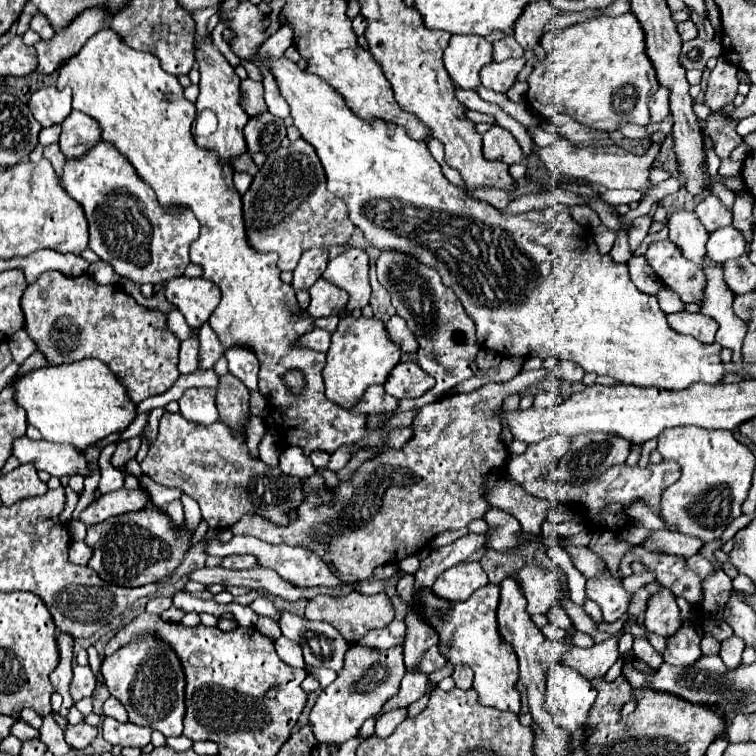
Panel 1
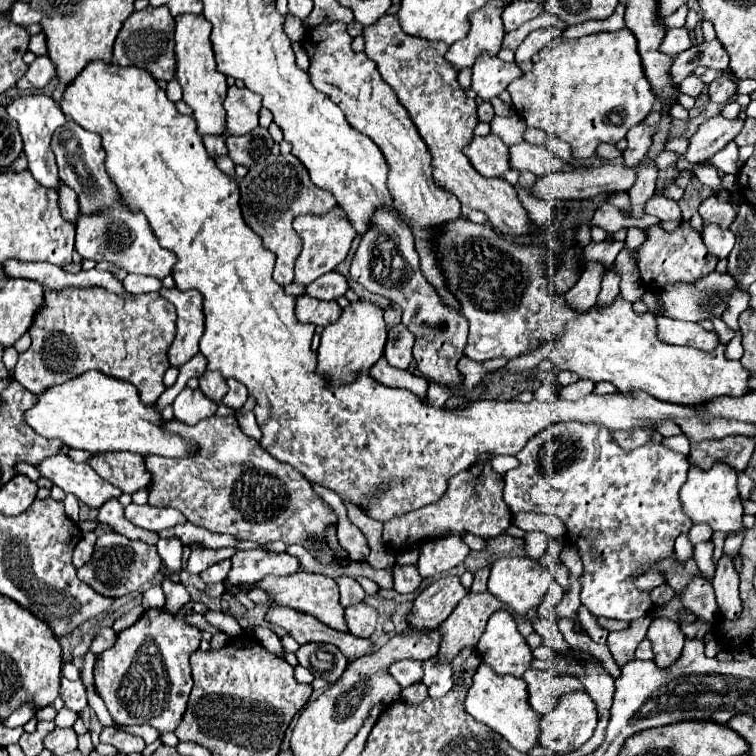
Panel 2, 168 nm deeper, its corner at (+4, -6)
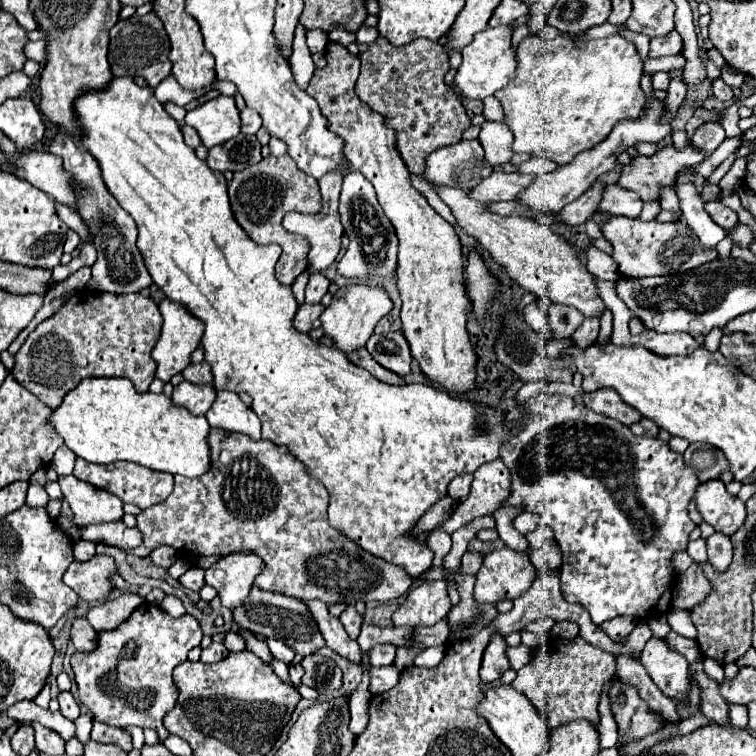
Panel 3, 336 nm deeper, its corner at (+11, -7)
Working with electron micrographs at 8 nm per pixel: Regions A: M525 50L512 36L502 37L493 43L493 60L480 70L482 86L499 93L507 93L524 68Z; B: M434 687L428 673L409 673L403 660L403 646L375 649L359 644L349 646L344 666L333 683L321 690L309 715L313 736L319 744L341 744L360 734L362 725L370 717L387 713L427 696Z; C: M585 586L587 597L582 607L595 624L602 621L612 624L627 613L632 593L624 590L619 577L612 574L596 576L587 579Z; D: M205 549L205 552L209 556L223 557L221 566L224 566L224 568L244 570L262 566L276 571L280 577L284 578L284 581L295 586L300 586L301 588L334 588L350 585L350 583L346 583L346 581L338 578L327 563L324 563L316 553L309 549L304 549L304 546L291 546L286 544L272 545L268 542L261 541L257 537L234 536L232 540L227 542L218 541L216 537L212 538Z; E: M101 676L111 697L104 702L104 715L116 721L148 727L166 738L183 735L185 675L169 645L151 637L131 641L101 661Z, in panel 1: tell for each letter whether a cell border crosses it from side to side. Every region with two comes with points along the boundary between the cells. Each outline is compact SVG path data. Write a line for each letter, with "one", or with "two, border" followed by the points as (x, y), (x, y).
A: two, border (523, 56), (508, 58), (500, 62), (493, 60)
B: two, border (407, 672), (401, 678), (399, 690), (381, 708), (381, 713)
C: two, border (587, 596), (597, 604), (603, 620)
D: two, border (223, 558), (233, 553), (248, 553), (256, 558), (256, 562), (259, 565)
E: two, border (111, 696), (121, 704), (126, 711), (128, 719)

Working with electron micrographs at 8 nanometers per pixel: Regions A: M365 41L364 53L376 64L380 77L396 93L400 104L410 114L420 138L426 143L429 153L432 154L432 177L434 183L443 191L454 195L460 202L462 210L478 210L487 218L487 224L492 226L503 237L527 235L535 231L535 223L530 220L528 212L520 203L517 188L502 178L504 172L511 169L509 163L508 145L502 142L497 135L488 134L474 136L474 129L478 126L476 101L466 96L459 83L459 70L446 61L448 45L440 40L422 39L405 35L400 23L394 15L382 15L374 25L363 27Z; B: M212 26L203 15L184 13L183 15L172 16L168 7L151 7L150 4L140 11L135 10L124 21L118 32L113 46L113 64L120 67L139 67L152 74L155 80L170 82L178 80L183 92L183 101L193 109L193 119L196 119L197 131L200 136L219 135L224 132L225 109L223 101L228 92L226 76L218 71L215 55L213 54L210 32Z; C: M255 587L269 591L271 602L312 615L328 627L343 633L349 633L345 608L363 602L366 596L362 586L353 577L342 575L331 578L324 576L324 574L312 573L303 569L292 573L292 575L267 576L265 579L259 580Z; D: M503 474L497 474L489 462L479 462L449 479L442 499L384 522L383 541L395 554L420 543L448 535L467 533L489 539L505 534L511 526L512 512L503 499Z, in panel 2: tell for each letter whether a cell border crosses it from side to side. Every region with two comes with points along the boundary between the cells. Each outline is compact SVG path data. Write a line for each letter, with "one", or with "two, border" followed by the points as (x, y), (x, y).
A: two, border (473, 135), (463, 148), (463, 154), (469, 163), (482, 175), (501, 178)
B: two, border (173, 16), (174, 47), (175, 77)
C: two, border (335, 578), (335, 583), (338, 587), (338, 599), (344, 608)
D: one

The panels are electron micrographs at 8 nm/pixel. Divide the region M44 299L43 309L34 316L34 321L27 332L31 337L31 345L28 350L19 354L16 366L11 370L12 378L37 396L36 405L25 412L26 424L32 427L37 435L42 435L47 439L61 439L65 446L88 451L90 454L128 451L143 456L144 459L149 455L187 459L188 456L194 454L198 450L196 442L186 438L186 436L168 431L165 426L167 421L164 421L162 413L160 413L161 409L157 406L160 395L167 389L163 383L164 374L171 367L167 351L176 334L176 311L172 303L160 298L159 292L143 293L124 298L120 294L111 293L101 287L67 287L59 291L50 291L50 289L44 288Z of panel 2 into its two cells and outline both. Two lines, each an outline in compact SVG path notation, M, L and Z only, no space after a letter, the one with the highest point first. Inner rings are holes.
M101 287L73 288L59 291L44 288L45 304L34 316L27 334L31 337L28 350L19 354L16 366L11 370L12 378L30 393L40 396L48 388L78 378L90 370L98 370L116 379L129 381L136 386L140 400L146 405L157 404L164 393L163 377L169 367L168 347L176 334L176 311L172 303L160 298L159 292L121 297Z
M90 370L78 378L48 388L44 394L37 396L36 405L25 412L25 422L37 435L47 439L61 439L65 446L88 451L90 454L128 451L143 456L144 459L149 455L187 459L198 450L196 442L168 431L165 426L167 421L164 421L160 411L157 404L146 405L140 400L136 386L129 381L110 377L98 370Z

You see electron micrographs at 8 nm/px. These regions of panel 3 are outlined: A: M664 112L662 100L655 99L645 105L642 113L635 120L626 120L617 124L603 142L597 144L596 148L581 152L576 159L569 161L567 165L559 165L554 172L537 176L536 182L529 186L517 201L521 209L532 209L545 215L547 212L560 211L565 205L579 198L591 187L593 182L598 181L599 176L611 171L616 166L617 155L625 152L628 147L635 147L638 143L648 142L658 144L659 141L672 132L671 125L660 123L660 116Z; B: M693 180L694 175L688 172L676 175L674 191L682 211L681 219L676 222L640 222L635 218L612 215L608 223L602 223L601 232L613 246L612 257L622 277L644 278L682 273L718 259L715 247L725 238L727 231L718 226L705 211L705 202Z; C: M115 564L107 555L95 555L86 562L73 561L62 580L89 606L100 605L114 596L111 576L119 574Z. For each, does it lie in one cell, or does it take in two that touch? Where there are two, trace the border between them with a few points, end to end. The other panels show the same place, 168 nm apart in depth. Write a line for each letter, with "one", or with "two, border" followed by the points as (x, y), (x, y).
A: one
B: two, border (681, 218), (702, 246), (714, 249)
C: one

